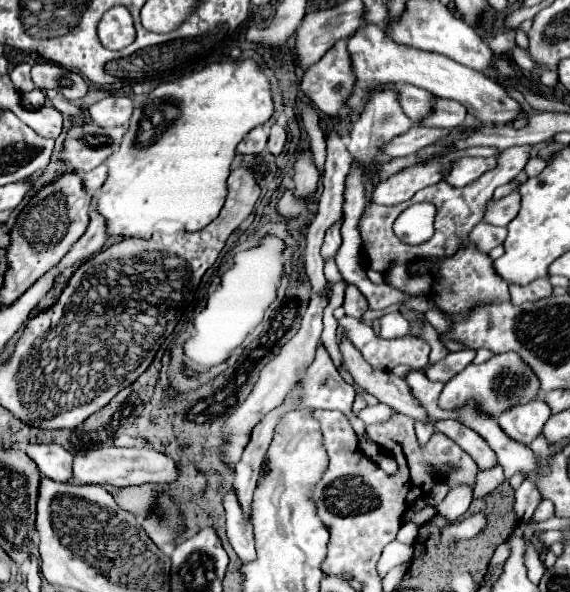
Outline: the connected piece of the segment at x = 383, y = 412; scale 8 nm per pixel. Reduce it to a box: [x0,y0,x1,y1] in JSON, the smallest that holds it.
[357,403,393,423]

